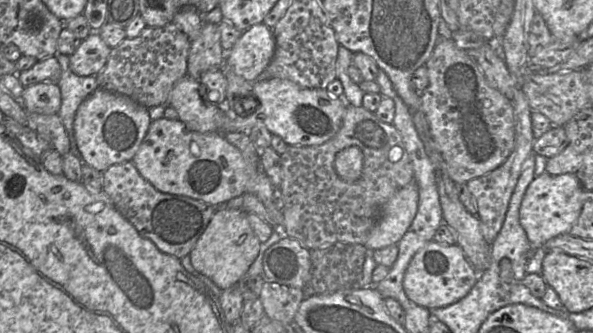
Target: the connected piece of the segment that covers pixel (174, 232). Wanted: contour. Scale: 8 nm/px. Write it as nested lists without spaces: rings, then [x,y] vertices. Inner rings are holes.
[[[131,161],[113,165],[102,175],[103,192],[117,211],[161,252],[178,259],[190,253],[217,210],[201,200],[160,192],[140,175]]]

